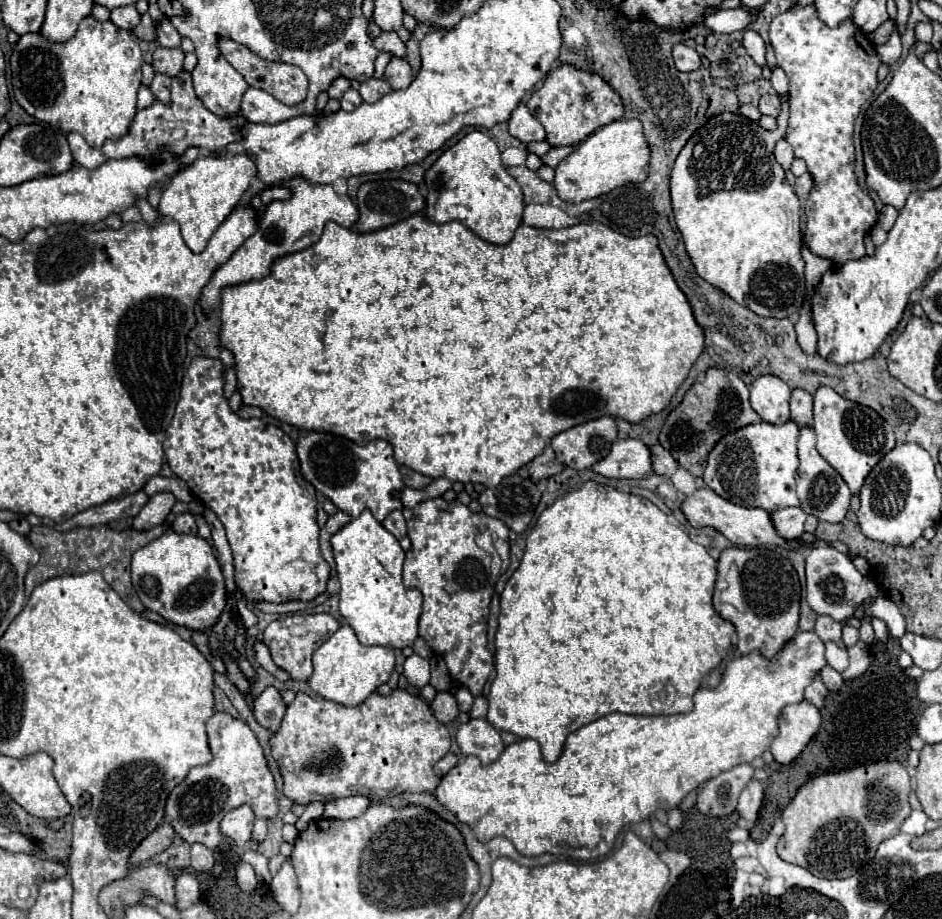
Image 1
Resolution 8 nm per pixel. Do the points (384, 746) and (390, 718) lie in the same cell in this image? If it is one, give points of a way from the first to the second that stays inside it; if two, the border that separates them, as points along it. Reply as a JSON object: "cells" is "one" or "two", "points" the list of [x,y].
{"cells":"one","points":[[385,745],[385,724]]}

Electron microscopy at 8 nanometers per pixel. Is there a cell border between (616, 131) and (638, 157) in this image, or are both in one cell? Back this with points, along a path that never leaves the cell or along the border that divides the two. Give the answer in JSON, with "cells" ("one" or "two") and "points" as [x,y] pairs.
{"cells":"one","points":[[622,146]]}

